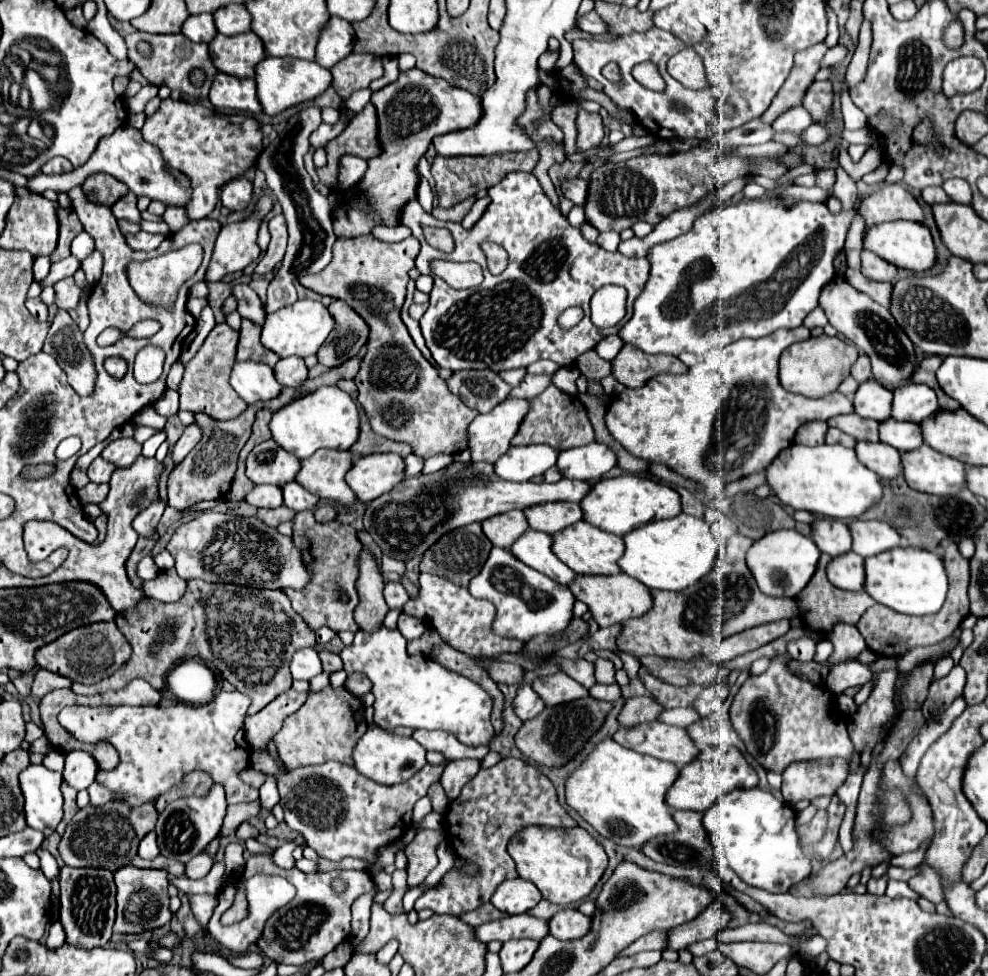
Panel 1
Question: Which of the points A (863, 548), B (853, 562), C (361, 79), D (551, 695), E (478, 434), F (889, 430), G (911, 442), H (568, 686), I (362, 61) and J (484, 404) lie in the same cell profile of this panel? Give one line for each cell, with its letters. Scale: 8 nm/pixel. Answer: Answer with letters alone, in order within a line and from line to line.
A
B
C I
D H
E
F G
J

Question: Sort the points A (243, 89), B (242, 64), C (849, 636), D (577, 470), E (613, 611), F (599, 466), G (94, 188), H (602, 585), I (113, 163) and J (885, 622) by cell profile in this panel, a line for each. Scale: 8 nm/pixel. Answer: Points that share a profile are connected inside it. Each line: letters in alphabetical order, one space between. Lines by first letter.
A
B
C
D F
E H
G
I
J

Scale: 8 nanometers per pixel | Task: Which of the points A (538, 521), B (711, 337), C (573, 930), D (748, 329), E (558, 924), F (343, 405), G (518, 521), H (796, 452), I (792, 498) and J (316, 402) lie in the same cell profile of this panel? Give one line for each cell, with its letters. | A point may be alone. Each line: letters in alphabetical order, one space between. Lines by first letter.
A
B D
C E
F J
G
H I

